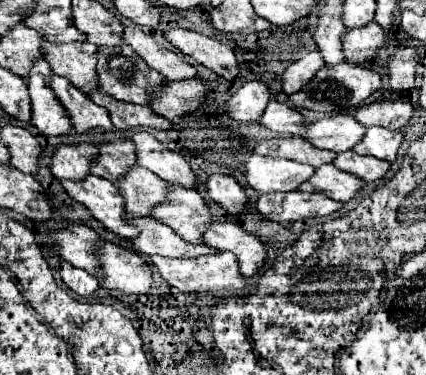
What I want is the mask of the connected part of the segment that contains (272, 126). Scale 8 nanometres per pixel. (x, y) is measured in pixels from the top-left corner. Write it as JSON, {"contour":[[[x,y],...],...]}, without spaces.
{"contour":[[[276,99],[268,101],[268,107],[266,107],[264,115],[260,117],[260,123],[274,133],[304,137],[306,123],[304,123],[302,115],[296,109],[288,107],[286,103],[278,103]]]}

